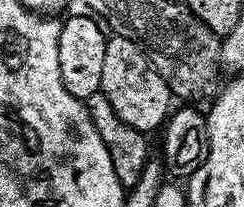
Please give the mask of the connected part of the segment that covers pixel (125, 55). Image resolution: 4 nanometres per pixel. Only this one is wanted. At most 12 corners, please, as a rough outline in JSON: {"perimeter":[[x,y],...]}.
{"perimeter":[[109,35],[100,91],[126,126],[152,134],[173,111],[166,76]]}

